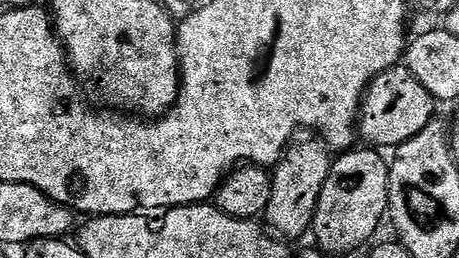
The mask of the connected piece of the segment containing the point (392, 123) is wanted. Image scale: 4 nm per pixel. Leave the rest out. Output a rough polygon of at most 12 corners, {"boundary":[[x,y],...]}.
{"boundary":[[404,66],[369,83],[359,136],[396,149],[435,118],[435,101]]}

